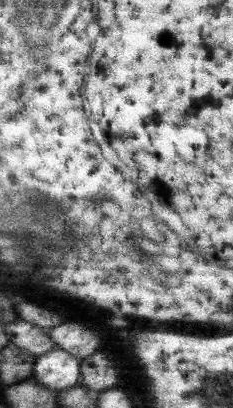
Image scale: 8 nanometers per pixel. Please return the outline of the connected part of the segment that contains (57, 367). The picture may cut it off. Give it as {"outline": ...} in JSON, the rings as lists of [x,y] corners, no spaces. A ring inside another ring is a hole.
{"outline":[[[52,349],[34,360],[30,378],[52,391],[59,392],[74,387],[82,381],[80,359],[68,351]]]}

